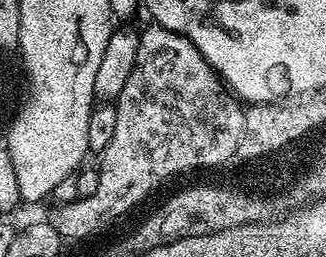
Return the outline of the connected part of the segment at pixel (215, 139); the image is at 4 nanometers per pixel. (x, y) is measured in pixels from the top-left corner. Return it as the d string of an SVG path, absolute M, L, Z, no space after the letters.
M148 24L139 33L139 49L135 66L115 100L117 123L111 142L100 154L99 185L95 193L55 207L51 222L64 240L85 239L101 227L121 218L135 208L157 185L191 169L215 167L236 158L243 137L245 109L235 95L222 83L194 43L166 27Z

